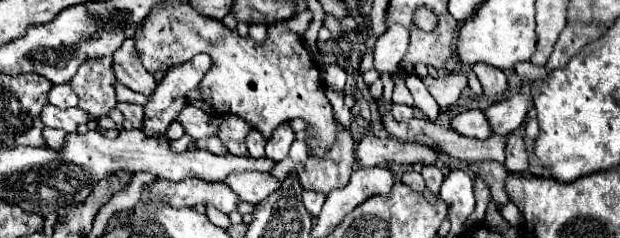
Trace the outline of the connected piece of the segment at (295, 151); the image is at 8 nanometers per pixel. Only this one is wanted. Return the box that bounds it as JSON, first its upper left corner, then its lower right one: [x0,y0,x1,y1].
[290,141,308,163]

